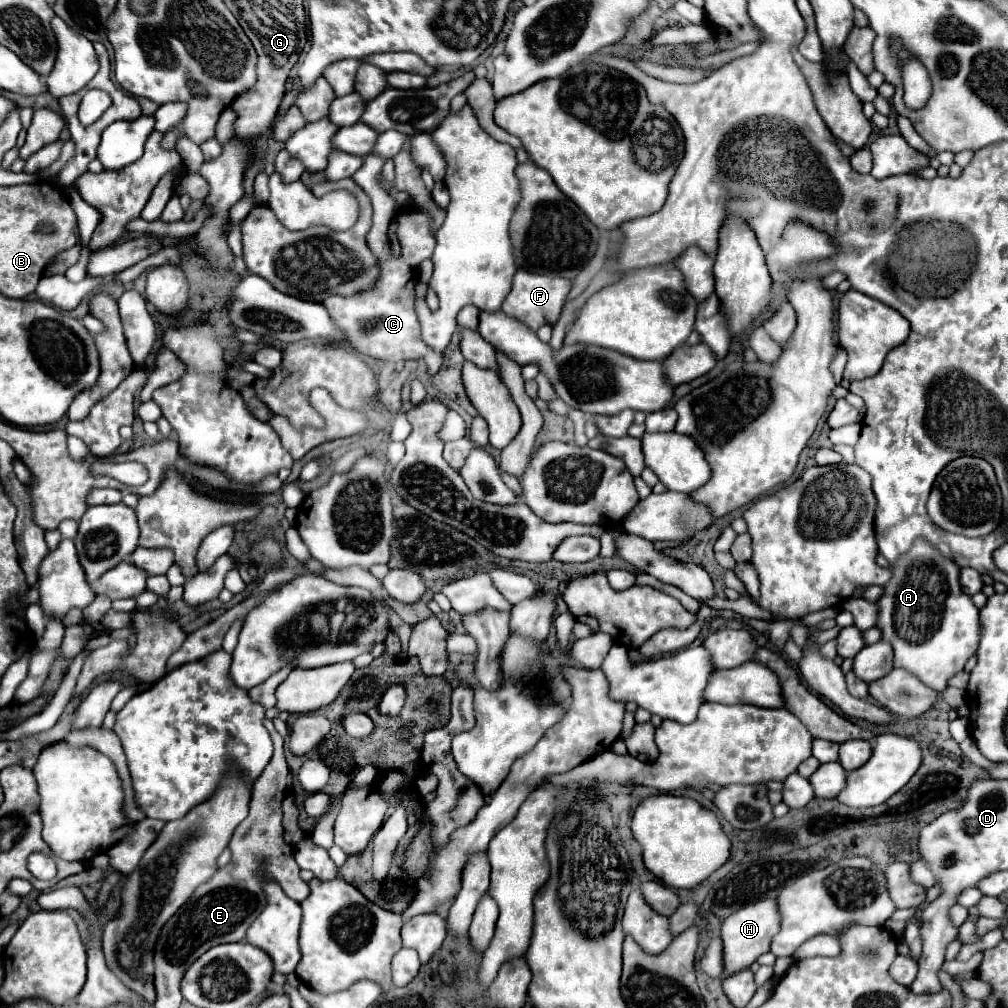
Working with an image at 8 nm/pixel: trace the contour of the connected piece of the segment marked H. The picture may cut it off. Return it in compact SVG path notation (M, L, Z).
M759 900L753 904L747 904L725 918L721 926L721 938L723 938L723 958L725 958L725 974L739 972L743 968L749 968L761 954L769 952L771 938L779 932L781 916L777 900Z

